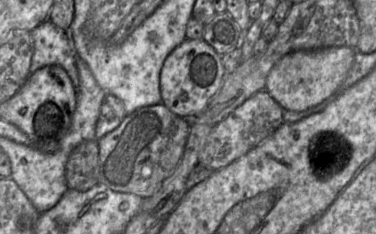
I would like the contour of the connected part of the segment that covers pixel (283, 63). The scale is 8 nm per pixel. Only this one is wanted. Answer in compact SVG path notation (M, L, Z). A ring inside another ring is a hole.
M328 47L312 51L295 51L282 57L270 70L265 90L283 108L304 111L332 96L351 69L355 56L352 47Z

